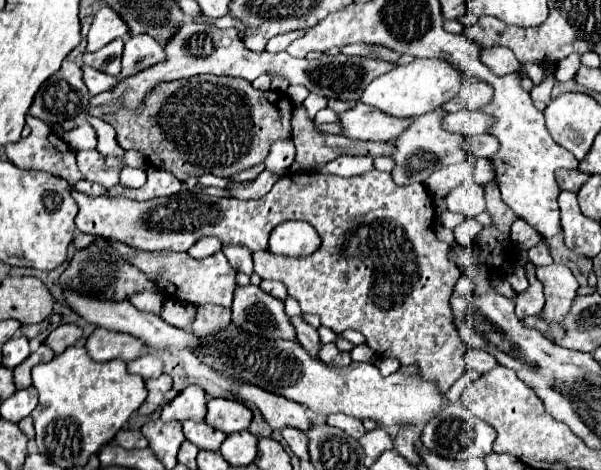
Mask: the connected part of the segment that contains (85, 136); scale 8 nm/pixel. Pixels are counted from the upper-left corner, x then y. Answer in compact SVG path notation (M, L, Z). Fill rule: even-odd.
M83 112L74 118L74 120L76 127L74 130L70 130L70 132L64 132L64 134L62 134L62 140L64 140L74 152L96 148L96 132L94 132L94 128L88 124L86 113Z

